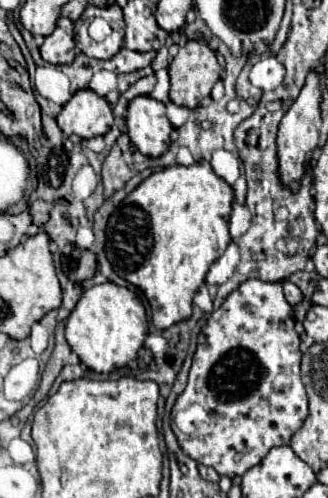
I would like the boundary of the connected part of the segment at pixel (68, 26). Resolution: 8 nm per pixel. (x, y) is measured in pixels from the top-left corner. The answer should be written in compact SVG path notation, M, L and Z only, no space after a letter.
M59 18L55 32L49 34L41 46L43 60L51 64L71 64L77 54L73 36L73 22L69 18Z

